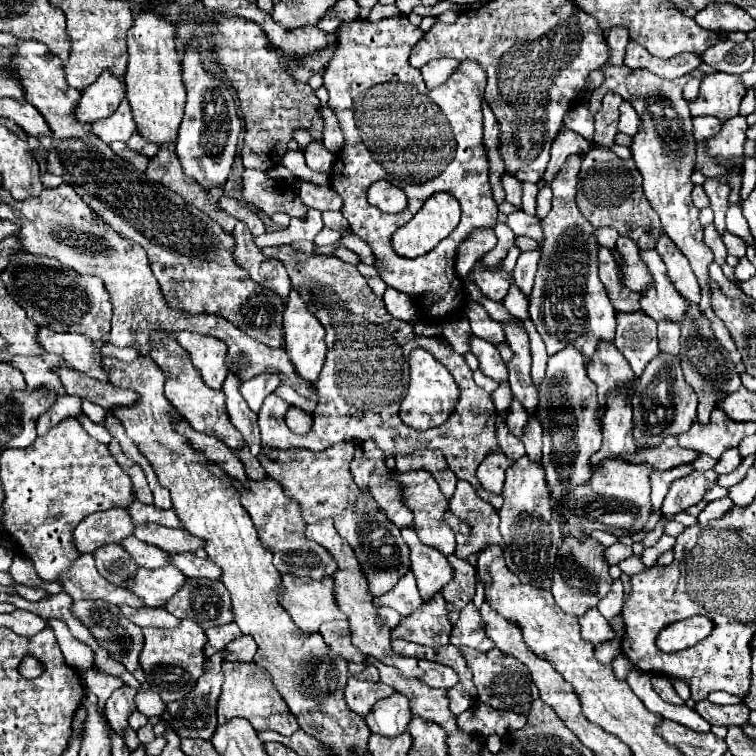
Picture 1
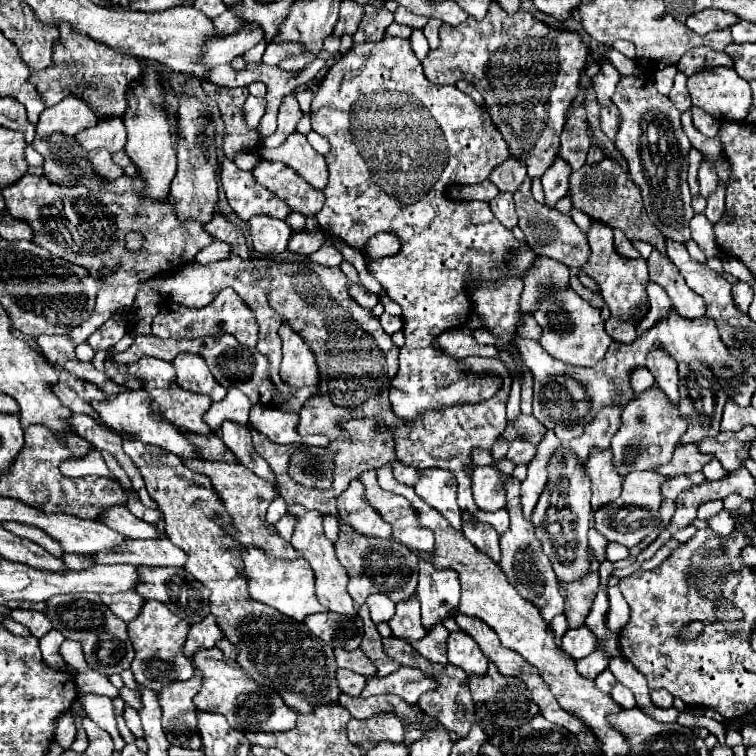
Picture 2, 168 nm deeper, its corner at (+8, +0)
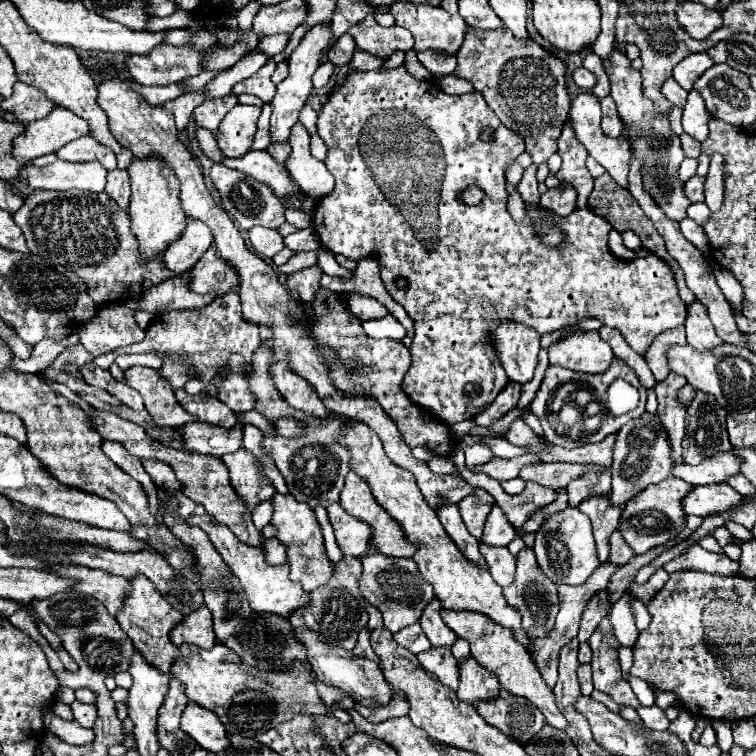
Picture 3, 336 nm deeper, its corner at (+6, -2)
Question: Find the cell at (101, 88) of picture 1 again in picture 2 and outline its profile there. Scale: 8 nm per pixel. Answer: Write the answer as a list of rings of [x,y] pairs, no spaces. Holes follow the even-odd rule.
[[[64,98],[56,106],[40,112],[36,134],[40,138],[48,138],[56,132],[74,136],[80,130],[92,128],[96,124],[98,124],[98,116],[86,106],[86,102],[76,102],[76,98]]]

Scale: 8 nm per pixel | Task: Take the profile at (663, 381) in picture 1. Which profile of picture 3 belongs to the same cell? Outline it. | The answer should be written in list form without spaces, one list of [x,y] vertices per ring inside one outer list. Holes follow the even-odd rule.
[[[652,414],[642,416],[644,424],[622,426],[614,442],[614,462],[612,462],[612,492],[610,500],[616,506],[626,504],[632,496],[642,492],[646,486],[662,482],[672,472],[672,444],[668,444],[668,432],[660,428],[660,418]]]

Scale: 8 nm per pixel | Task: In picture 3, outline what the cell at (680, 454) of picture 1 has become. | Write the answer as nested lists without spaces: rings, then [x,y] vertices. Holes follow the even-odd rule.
[[[732,452],[712,456],[710,460],[702,460],[696,466],[682,462],[682,464],[676,464],[672,470],[672,474],[676,478],[682,478],[682,480],[690,482],[692,486],[726,482],[732,474],[738,474],[738,472],[740,472],[740,458],[734,456]]]

